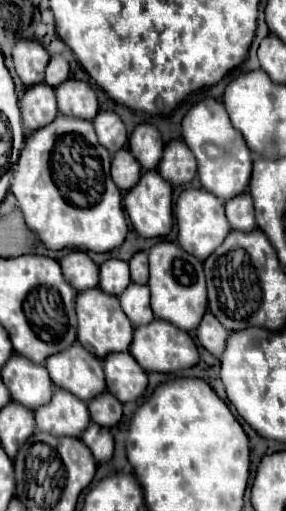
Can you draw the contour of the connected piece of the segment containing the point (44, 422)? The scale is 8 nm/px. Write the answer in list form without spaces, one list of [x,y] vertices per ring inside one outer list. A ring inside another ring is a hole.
[[[62,388],[54,392],[48,404],[34,410],[34,416],[38,430],[54,436],[80,438],[80,432],[84,432],[90,424],[86,402],[72,396],[72,392],[64,392]]]

